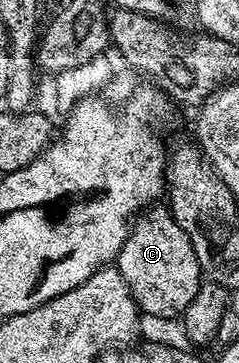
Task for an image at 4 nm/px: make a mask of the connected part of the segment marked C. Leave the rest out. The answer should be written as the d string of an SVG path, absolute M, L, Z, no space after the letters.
M155 204L142 211L134 219L130 234L124 240L124 248L118 253L116 263L122 279L128 284L130 294L134 297L139 311L143 315L151 314L154 318L174 318L177 319L186 309L188 304L192 304L192 296L201 288L204 275L200 264L196 260L196 252L180 224L170 215L169 209L165 205Z

